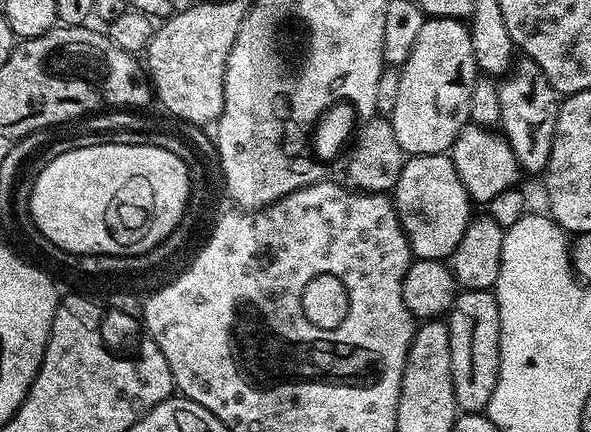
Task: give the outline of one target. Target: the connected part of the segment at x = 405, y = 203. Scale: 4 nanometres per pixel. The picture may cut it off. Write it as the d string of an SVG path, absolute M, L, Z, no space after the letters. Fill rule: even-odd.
M443 153L410 156L391 197L412 256L426 261L448 258L463 239L471 220L469 193L455 171L452 156Z

